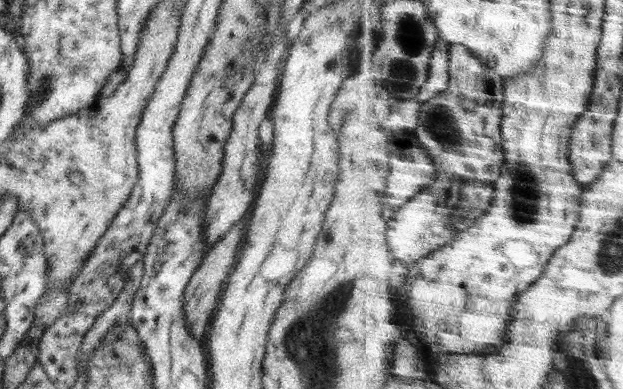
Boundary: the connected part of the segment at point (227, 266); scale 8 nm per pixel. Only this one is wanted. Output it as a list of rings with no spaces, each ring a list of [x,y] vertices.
[[[248,216],[244,217],[244,219],[229,227],[225,234],[221,235],[221,239],[208,250],[203,262],[199,264],[199,268],[193,272],[189,284],[187,284],[185,292],[183,292],[184,315],[187,318],[191,335],[195,335],[197,339],[203,338],[203,334],[208,332],[214,316],[214,310],[217,308],[217,304],[219,304],[219,296],[221,296],[223,286],[227,282],[229,270],[232,270],[233,264],[237,261],[239,244],[243,242],[242,236],[244,236],[245,229],[248,228],[249,224]]]

